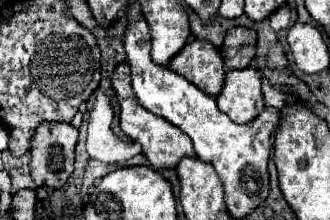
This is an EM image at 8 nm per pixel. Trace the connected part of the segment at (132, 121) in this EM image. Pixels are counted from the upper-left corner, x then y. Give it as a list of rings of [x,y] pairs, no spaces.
[[[119,63],[111,75],[111,87],[113,87],[113,93],[115,93],[115,99],[121,107],[121,129],[123,133],[141,143],[143,147],[143,155],[149,159],[149,163],[155,167],[155,169],[163,169],[163,167],[175,167],[179,163],[181,157],[185,155],[195,155],[193,151],[193,143],[189,137],[185,137],[185,133],[177,131],[175,125],[171,125],[167,119],[159,117],[159,115],[153,115],[151,111],[147,111],[145,107],[141,107],[135,99],[135,93],[131,89],[131,77],[129,77],[129,65],[127,63]]]

